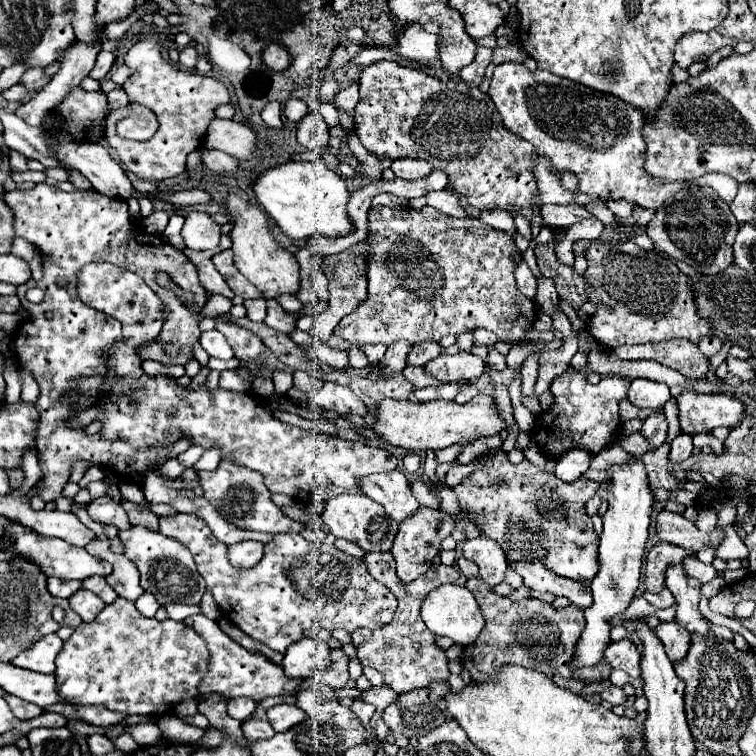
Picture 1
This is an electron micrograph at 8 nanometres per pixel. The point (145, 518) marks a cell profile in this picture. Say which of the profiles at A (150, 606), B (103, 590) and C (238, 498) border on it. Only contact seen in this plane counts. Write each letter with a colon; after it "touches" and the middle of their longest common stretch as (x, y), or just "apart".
A: apart
B: apart
C: apart

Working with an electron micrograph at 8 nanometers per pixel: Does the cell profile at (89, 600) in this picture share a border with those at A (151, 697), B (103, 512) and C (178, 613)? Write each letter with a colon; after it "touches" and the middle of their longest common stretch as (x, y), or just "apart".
A: touches (95, 618)
B: apart
C: apart

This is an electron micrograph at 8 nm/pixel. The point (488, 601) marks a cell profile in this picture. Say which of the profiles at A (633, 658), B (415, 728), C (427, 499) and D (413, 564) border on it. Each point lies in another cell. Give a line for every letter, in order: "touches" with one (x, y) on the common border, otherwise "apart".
A: touches (608, 662)
B: apart
C: apart
D: apart

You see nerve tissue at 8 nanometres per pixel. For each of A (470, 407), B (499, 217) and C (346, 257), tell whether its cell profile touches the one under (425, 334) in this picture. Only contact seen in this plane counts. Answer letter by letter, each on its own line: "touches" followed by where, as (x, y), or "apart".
A: apart
B: touches (493, 229)
C: touches (366, 287)

